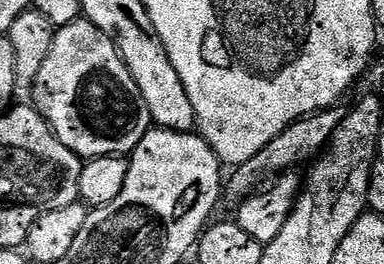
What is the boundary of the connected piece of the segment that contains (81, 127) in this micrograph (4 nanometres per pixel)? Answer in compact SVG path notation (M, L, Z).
M84 17L60 28L54 34L51 53L47 53L47 61L43 61L39 77L35 77L31 94L32 106L49 123L59 141L63 141L67 149L71 149L85 161L104 155L128 156L151 129L147 101L143 101L143 93L139 93L139 85L135 85L135 77L131 77L127 65L121 60L117 46Z

